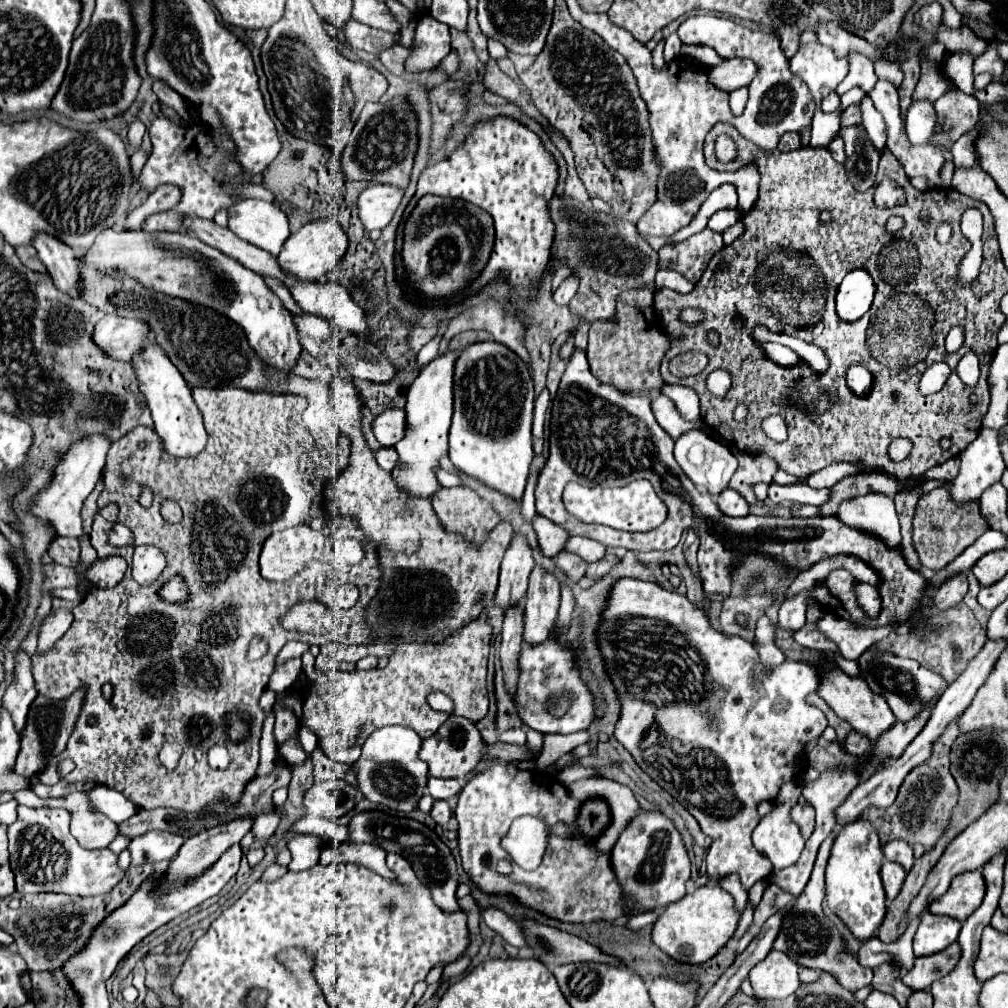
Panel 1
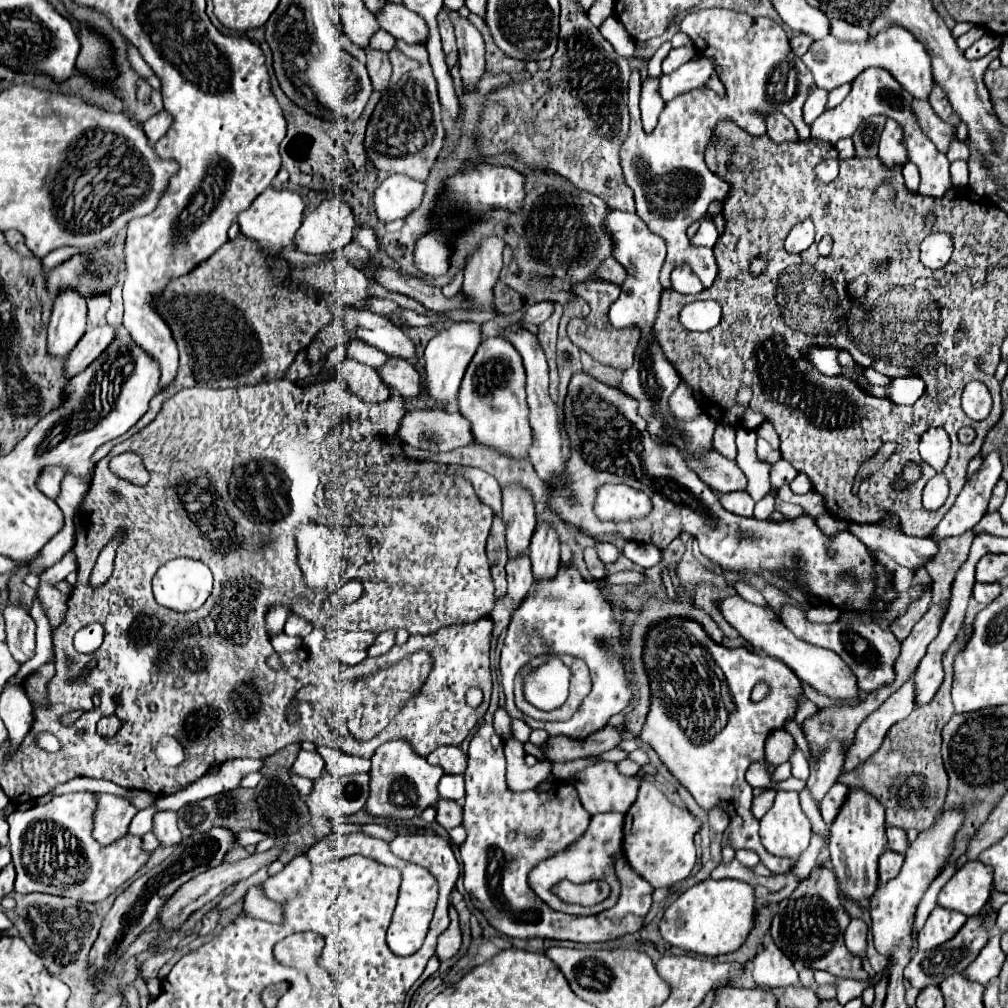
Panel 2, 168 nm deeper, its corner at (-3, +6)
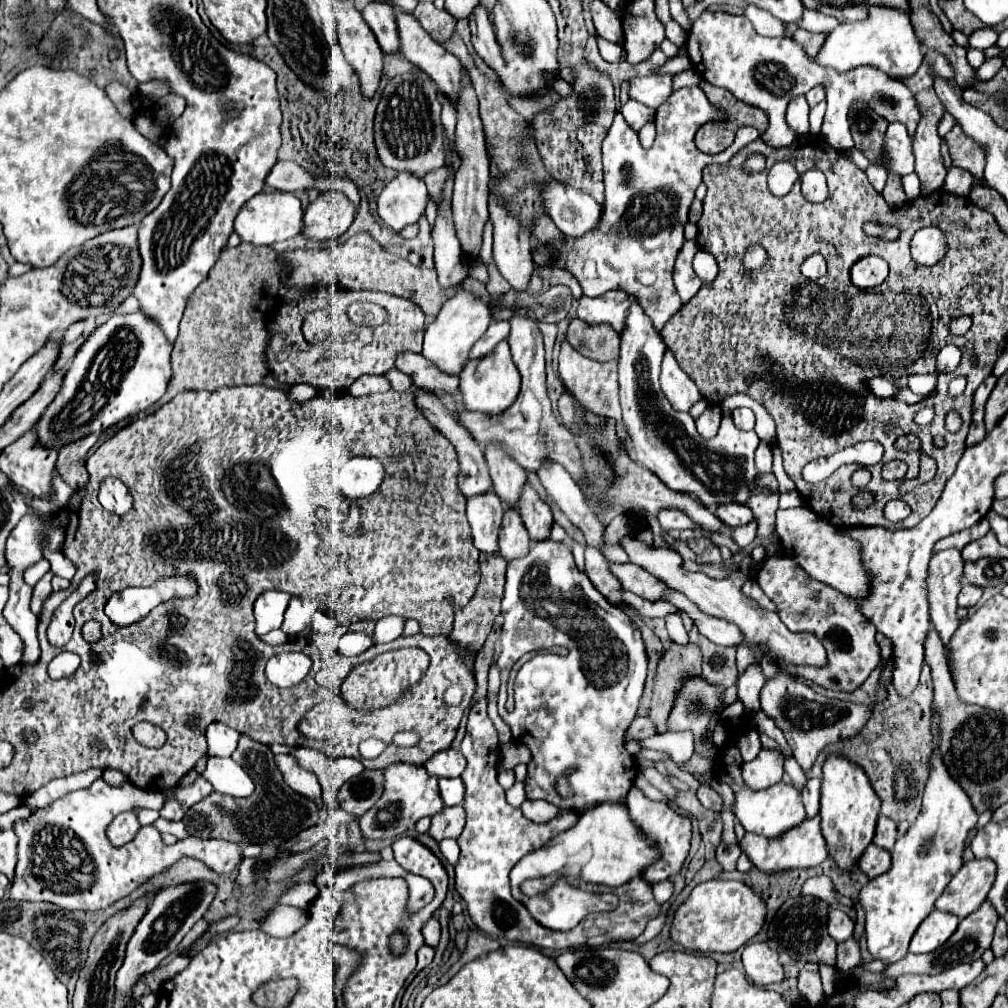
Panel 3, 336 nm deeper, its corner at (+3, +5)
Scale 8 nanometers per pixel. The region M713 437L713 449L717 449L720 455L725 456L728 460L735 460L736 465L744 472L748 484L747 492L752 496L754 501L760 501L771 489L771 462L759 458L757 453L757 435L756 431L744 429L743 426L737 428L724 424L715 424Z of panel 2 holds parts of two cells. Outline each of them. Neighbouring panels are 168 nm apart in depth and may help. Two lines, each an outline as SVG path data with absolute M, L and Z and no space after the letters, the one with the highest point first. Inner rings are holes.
M715 424L713 437L713 449L717 449L720 455L725 456L728 460L735 460L736 458L736 444L735 444L735 427L724 424Z
M738 426L735 431L735 444L737 451L735 461L748 480L747 492L752 496L754 501L760 501L771 489L771 462L764 461L764 459L758 456L756 431L747 430L743 426Z

